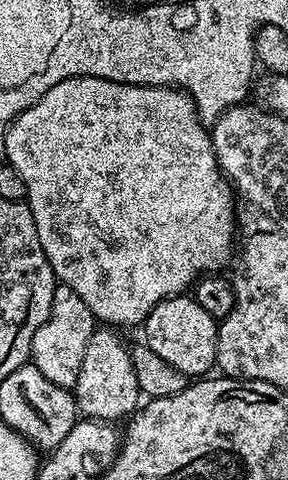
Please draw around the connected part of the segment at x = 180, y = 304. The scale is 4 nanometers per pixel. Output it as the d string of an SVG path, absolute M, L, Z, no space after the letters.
M173 295L151 309L143 324L143 339L159 357L163 357L163 361L167 361L167 365L179 369L186 377L205 377L214 370L217 361L217 324L218 320L193 297Z

